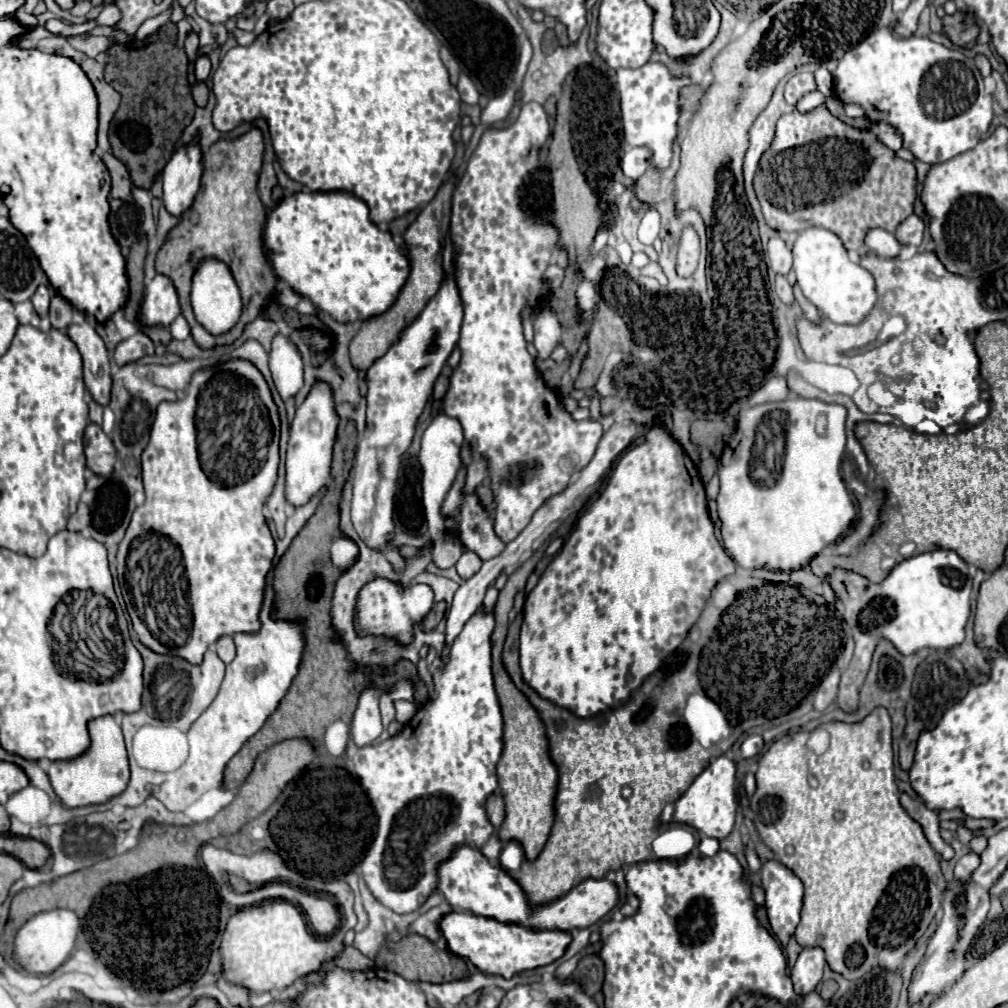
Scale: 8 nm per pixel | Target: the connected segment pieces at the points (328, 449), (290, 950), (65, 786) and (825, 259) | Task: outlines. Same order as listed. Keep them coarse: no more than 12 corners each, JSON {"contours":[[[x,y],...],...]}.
{"contours":[[[320,383],[298,407],[286,501],[306,505],[330,477],[338,417]],[[266,900],[230,917],[222,975],[282,991],[342,949],[300,909]],[[112,715],[88,721],[84,755],[52,761],[66,807],[106,803],[128,785],[128,755]],[[822,227],[800,231],[794,271],[834,323],[860,323],[878,297],[872,275]]]}

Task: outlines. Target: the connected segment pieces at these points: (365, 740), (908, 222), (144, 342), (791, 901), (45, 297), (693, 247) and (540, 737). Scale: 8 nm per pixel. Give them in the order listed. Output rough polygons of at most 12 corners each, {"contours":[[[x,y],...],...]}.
{"contours":[[[376,689],[360,695],[352,719],[352,743],[372,745],[380,733]],[[920,217],[904,219],[894,237],[902,245],[918,247],[924,235]],[[138,331],[118,343],[114,359],[118,365],[154,353],[154,343]],[[776,859],[762,863],[772,933],[786,947],[804,885]],[[40,285],[32,297],[40,317],[48,315],[50,289]],[[688,225],[680,233],[676,273],[690,277],[698,267],[700,239]],[[546,543],[494,605],[492,673],[504,719],[502,843],[526,859],[554,823],[558,771],[544,723],[502,667],[508,613]]]}

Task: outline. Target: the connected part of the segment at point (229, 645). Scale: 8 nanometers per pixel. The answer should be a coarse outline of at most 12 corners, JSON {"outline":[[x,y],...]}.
{"outline":[[230,635],[216,641],[216,653],[224,663],[234,659],[236,647]]}

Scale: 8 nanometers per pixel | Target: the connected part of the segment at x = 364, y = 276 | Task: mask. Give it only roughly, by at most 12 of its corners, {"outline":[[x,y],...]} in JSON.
{"outline":[[344,191],[268,215],[276,275],[340,323],[388,311],[406,249]]}

